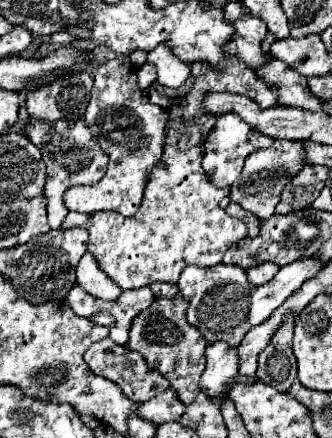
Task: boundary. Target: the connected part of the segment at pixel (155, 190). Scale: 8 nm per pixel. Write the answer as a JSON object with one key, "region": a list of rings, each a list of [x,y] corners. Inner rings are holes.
{"region":[[[234,60],[232,64],[220,66],[212,70],[204,62],[194,62],[190,66],[194,86],[182,96],[182,102],[168,110],[168,130],[164,156],[156,168],[152,168],[144,200],[136,216],[124,218],[120,214],[110,212],[68,212],[62,222],[62,228],[84,228],[90,234],[88,252],[96,256],[100,268],[122,288],[142,288],[152,282],[168,282],[178,284],[182,270],[190,264],[196,266],[216,266],[222,262],[226,250],[246,238],[248,228],[236,218],[230,218],[220,206],[218,200],[228,196],[228,188],[216,188],[206,178],[200,160],[202,138],[210,132],[214,124],[214,116],[208,114],[200,100],[206,92],[234,92],[242,96],[250,96],[260,104],[260,108],[274,106],[276,86],[268,86],[260,76],[248,68],[242,60]]]}

